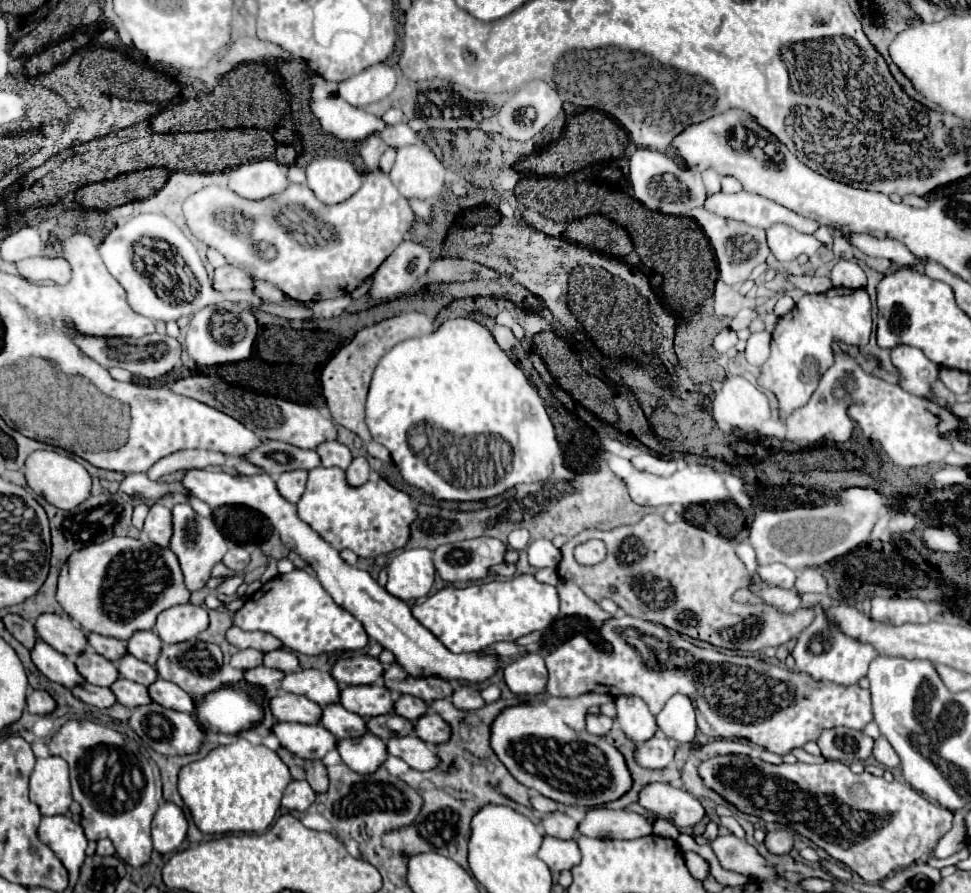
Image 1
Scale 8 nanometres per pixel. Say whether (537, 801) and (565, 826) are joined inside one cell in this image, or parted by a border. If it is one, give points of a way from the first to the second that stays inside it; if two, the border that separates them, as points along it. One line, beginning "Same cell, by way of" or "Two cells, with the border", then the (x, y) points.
Two cells, with the border (541, 818), (545, 817), (547, 814), (551, 814), (551, 812), (556, 812), (558, 809), (562, 808)

